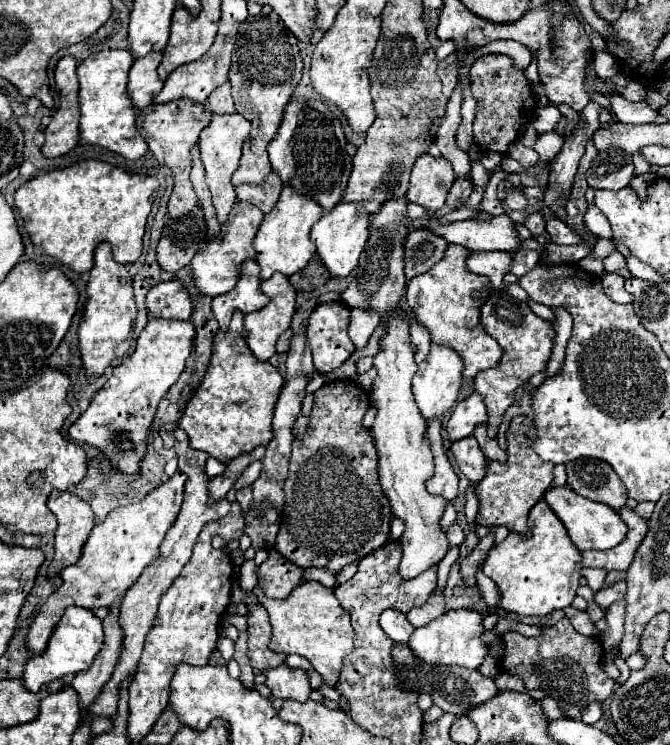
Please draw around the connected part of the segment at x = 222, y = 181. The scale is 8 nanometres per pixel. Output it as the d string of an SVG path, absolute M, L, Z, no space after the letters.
M214 114L210 126L202 130L200 140L198 140L206 182L208 182L208 188L212 192L212 204L216 208L216 216L218 216L220 224L226 222L232 206L236 204L236 194L234 194L234 186L232 186L230 178L232 178L232 174L236 172L236 168L240 164L242 142L244 142L244 138L248 138L248 134L250 134L248 120L242 118L240 114L234 114L234 116L216 116Z

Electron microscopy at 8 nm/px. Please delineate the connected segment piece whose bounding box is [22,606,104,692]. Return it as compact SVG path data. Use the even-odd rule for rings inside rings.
M72 606L64 612L60 624L56 626L50 642L48 642L48 648L44 654L40 656L32 656L26 666L24 666L24 686L30 690L30 692L38 692L44 684L56 680L56 678L64 678L68 674L78 674L78 672L84 672L92 666L96 654L100 652L102 648L102 640L104 640L104 632L102 632L102 620L98 616L94 616L92 610L86 610L86 608L78 608L78 606Z

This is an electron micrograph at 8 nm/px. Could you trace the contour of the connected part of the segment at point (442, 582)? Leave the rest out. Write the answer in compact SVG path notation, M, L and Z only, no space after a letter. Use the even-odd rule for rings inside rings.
M460 546L451 548L451 550L448 551L448 554L446 554L446 558L443 558L438 564L437 586L441 590L446 586L452 564L454 564L454 560L456 560L456 556L458 556L458 550L460 550Z

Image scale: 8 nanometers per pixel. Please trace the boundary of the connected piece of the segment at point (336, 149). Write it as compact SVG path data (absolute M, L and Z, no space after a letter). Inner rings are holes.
M292 98L284 108L284 118L274 134L274 138L268 144L268 160L272 168L280 174L282 182L292 184L308 198L314 198L324 210L332 210L340 200L348 184L348 176L352 170L352 158L346 154L346 136L342 130L340 120L334 116L334 112L328 108L328 104L320 98Z

